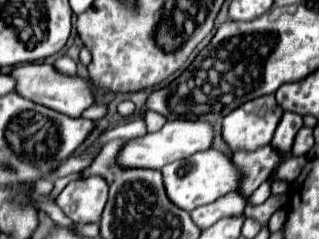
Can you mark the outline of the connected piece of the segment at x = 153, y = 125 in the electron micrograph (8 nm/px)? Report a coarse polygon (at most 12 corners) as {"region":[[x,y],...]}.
{"region":[[146,111],[148,131],[156,131],[166,123],[160,113]]}

